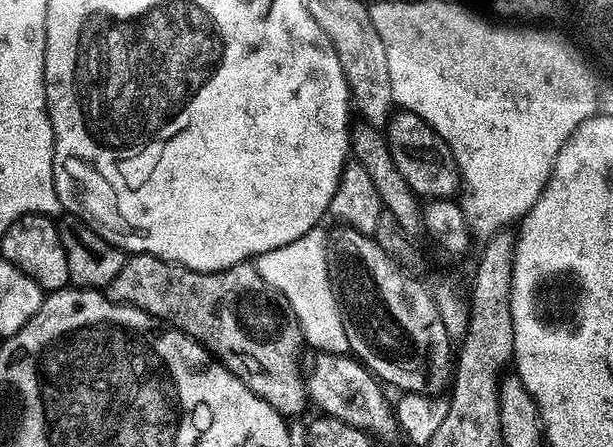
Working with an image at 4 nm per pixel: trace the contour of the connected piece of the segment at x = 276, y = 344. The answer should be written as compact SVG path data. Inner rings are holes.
M130 254L126 259L124 268L120 268L120 272L116 275L116 280L112 280L105 286L104 293L111 302L121 302L123 306L134 306L137 310L142 310L145 314L150 314L153 318L158 319L159 322L167 326L172 326L174 329L184 332L192 340L199 342L209 354L214 355L222 365L229 368L253 394L260 396L268 404L272 404L272 408L276 408L279 414L291 416L290 414L300 413L306 404L308 406L308 382L304 377L304 372L302 376L302 348L304 349L302 328L298 325L298 319L280 301L279 295L271 290L270 285L260 276L258 267L253 261L241 262L232 268L204 272L203 270L193 270L187 266L179 266L172 262L165 262L163 258L157 258L151 254Z

